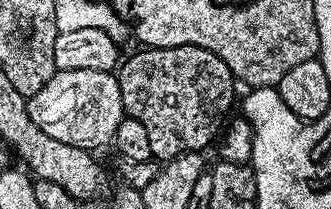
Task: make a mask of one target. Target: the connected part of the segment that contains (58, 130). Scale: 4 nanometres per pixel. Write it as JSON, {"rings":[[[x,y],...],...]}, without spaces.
{"rings":[[[68,70],[67,72],[55,71],[44,87],[35,96],[29,97],[30,117],[44,134],[57,138],[59,142],[68,142],[68,146],[80,146],[98,150],[101,144],[109,145],[116,134],[116,126],[124,119],[122,110],[122,95],[118,78],[114,72],[101,72],[100,70]]]}

